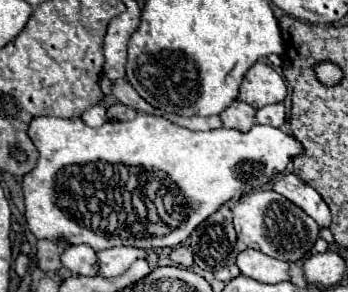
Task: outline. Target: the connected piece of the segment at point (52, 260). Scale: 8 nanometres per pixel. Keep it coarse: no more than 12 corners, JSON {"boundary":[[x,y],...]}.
{"boundary":[[64,239],[36,243],[38,267],[54,273],[62,267],[60,255],[70,247]]}

